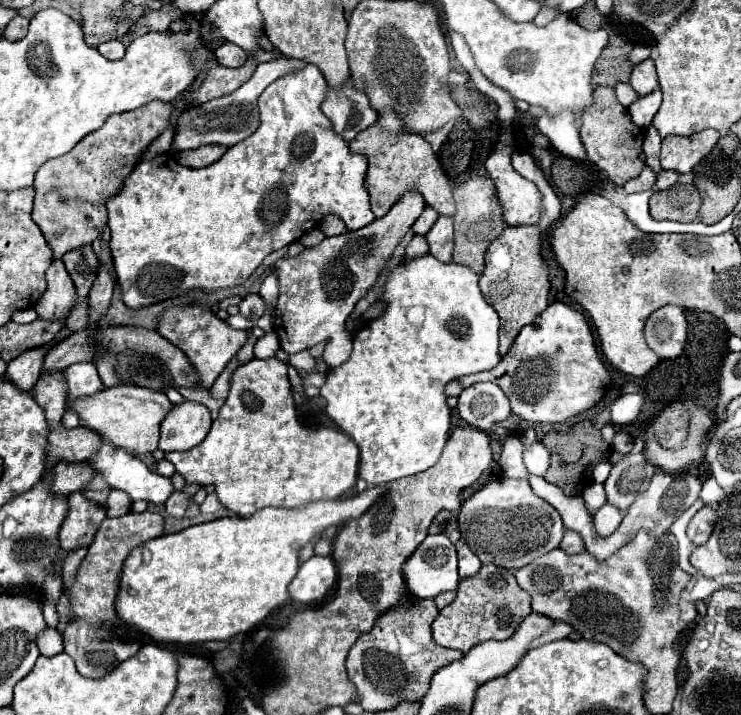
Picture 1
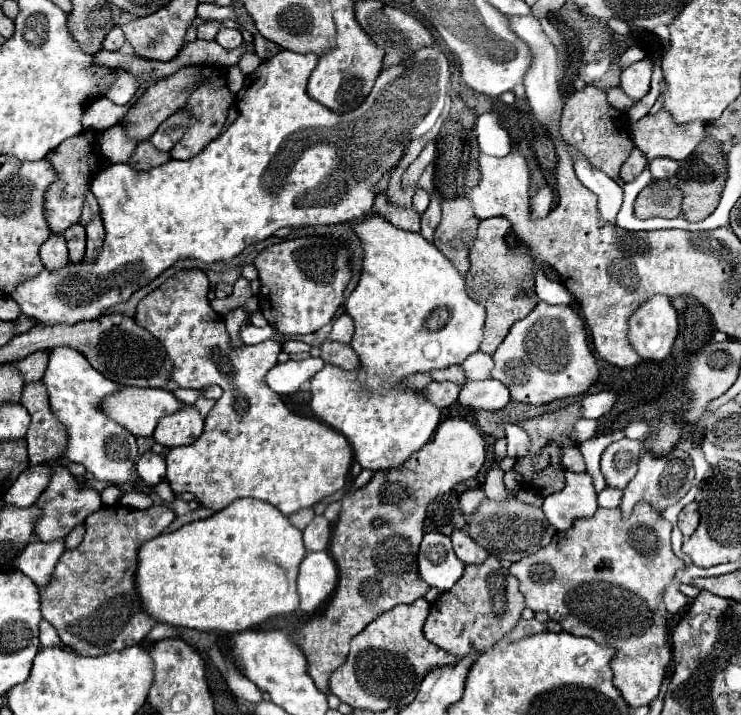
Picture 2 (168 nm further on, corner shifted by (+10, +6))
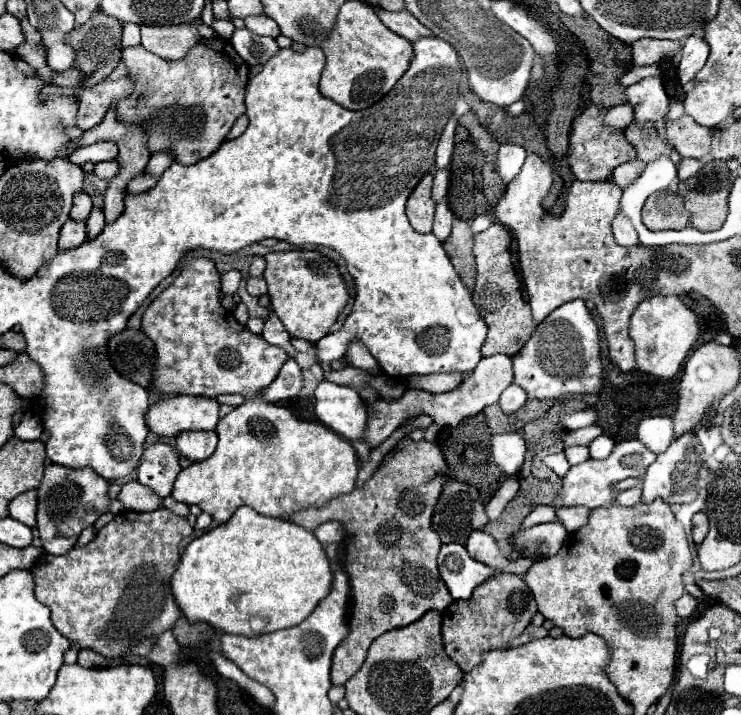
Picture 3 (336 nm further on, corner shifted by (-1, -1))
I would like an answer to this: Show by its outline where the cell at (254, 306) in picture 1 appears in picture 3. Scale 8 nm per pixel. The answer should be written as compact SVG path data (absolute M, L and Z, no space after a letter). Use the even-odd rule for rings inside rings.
M262 276L248 278L246 284L248 284L248 294L250 296L262 296L262 294L266 294L266 282L264 282Z

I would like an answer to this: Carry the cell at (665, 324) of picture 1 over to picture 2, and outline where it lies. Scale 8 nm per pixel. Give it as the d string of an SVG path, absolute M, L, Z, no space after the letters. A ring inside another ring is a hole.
M653 295L629 317L627 339L639 357L647 361L663 361L671 353L677 331L677 311L669 297Z

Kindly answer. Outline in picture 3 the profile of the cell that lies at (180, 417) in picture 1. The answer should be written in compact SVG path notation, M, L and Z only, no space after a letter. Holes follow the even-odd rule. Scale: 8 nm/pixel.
M190 430L190 432L180 432L176 436L178 452L192 462L208 458L216 450L216 444L218 444L218 436L214 430L212 432Z

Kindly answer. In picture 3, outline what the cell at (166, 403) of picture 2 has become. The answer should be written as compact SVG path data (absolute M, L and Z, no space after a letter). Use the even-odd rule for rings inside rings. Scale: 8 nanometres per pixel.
M172 396L150 404L144 420L156 436L172 438L184 430L214 430L218 424L218 408L214 398Z

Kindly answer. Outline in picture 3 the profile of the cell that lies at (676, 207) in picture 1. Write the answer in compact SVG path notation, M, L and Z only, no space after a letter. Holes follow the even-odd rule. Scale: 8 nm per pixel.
M672 190L654 192L642 208L642 222L650 230L680 230L688 226L688 220L682 196Z

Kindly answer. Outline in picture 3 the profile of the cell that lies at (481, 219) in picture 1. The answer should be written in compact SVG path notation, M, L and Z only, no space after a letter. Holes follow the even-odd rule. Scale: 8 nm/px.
M456 218L452 226L452 234L444 242L446 254L450 256L456 272L462 276L468 288L474 288L474 278L476 278L474 256L472 256L472 238L474 238L474 232L470 228L470 222Z

